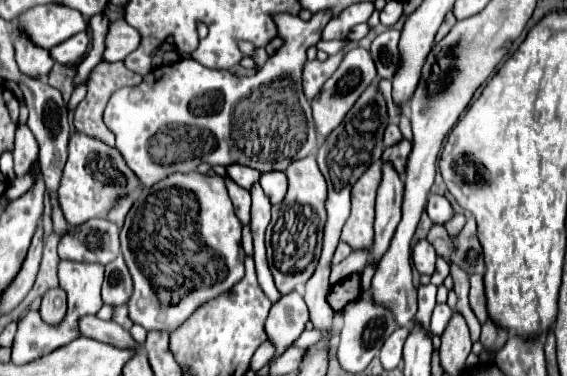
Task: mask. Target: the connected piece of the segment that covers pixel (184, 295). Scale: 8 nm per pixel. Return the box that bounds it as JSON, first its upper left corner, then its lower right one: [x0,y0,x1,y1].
[120,172,244,332]

